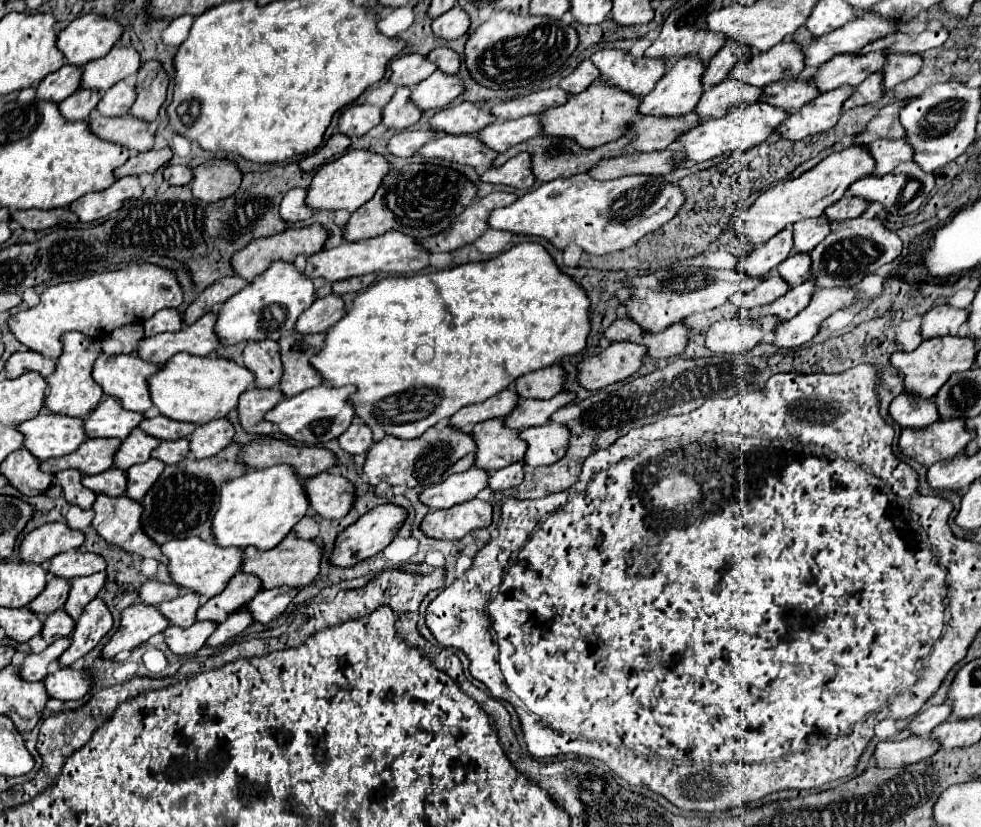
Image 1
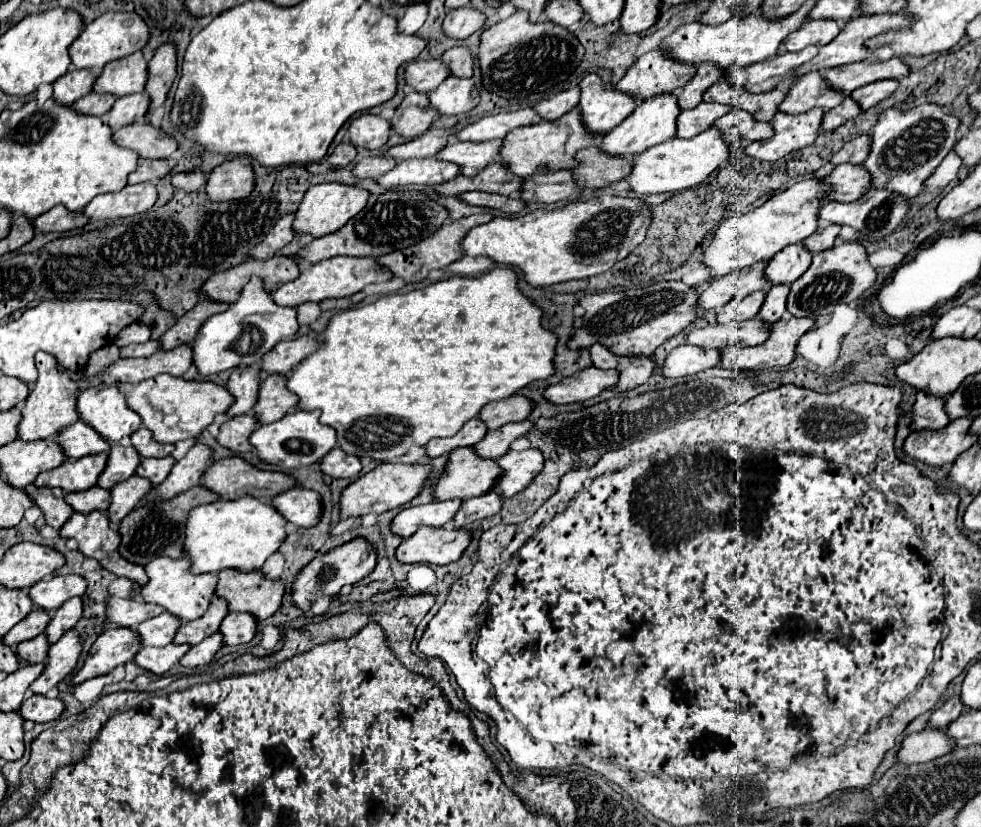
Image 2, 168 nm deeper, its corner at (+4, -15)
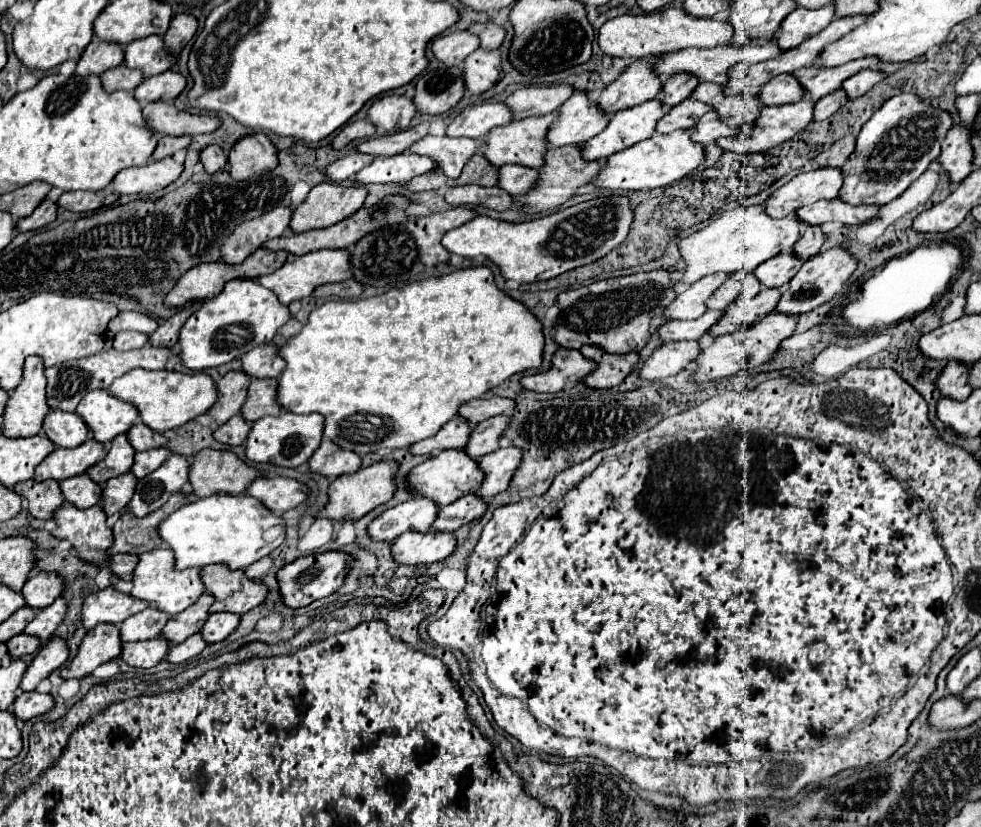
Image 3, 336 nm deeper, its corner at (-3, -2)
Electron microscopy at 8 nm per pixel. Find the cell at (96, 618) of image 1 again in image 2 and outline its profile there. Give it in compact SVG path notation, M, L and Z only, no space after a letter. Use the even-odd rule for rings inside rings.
M69 630L65 636L59 638L59 642L49 646L45 670L31 684L31 692L33 694L45 694L49 688L53 688L61 680L65 680L73 672L79 654L81 654L81 638L77 632Z

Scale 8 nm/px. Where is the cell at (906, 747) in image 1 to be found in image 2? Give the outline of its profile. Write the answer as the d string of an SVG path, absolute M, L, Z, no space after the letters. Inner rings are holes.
M925 728L921 732L911 732L903 740L903 748L899 750L899 762L903 764L919 764L939 758L955 748L955 742L947 736L947 730Z

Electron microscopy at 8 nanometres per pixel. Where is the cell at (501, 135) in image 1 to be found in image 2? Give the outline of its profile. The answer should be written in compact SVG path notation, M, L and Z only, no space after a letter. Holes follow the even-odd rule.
M489 140L483 144L453 142L453 144L447 144L441 152L437 152L435 158L457 164L463 176L475 176L499 156L501 144L503 144L501 140Z

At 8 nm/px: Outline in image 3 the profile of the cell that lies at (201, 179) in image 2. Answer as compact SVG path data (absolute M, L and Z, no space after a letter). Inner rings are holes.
M210 145L210 147L204 147L200 151L200 163L204 165L206 173L216 173L216 171L224 169L226 155L218 145Z

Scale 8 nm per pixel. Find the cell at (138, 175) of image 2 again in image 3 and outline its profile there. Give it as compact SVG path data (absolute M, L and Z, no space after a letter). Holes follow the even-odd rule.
M184 135L184 137L160 137L160 141L158 141L158 145L156 145L154 153L152 153L152 159L160 161L164 157L170 157L176 151L188 147L190 141L192 141L192 137L188 137L188 135Z

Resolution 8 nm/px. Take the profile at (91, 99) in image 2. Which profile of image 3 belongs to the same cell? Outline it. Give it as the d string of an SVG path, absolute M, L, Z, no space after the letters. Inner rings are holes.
M118 65L118 67L102 73L100 81L102 81L102 87L106 91L110 91L110 93L120 91L120 89L132 91L132 89L136 89L140 85L142 73L140 71L134 71L134 69L128 69L126 65Z

